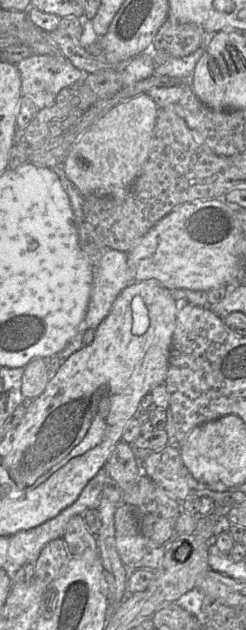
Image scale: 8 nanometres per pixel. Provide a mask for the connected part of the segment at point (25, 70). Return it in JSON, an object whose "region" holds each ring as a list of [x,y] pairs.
{"region":[[[34,54],[16,66],[20,72],[22,96],[30,98],[38,110],[53,105],[61,89],[90,74],[75,67],[65,56]]]}

